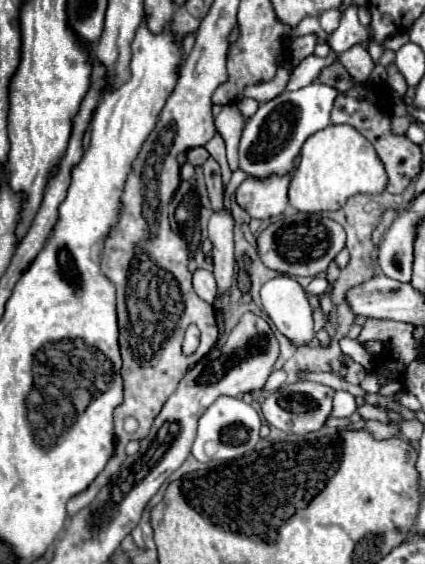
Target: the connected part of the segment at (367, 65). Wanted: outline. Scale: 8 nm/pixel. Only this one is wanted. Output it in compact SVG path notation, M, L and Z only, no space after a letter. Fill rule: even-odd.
M354 45L346 53L342 53L340 63L346 67L346 71L352 75L352 79L356 83L366 83L370 73L372 73L372 69L374 69L374 65L376 65L372 61L370 53L362 45Z

